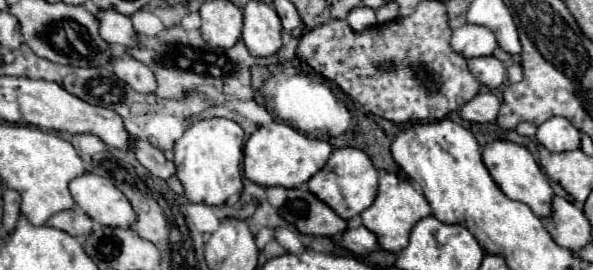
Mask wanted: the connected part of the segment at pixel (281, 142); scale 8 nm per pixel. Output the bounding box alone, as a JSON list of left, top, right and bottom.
[244,122,332,188]

